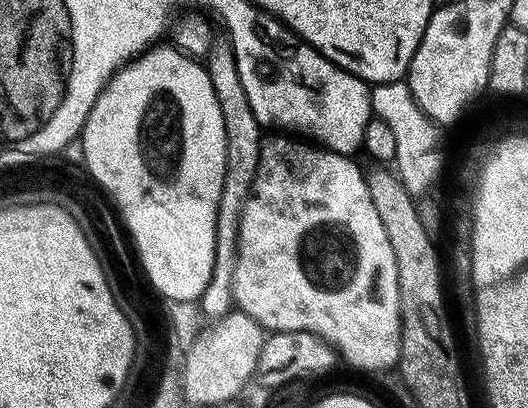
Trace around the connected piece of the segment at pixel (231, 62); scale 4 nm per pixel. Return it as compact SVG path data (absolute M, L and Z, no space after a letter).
M225 40L216 41L208 54L207 74L210 84L220 105L222 120L225 125L226 138L226 168L222 180L221 200L218 201L217 224L215 225L214 266L210 282L199 299L200 313L208 319L222 318L231 312L233 271L236 268L237 232L244 202L251 192L252 181L255 179L257 160L260 158L263 130L253 116L249 106L248 96L245 95L244 85L241 84L240 73L237 72L235 53Z

